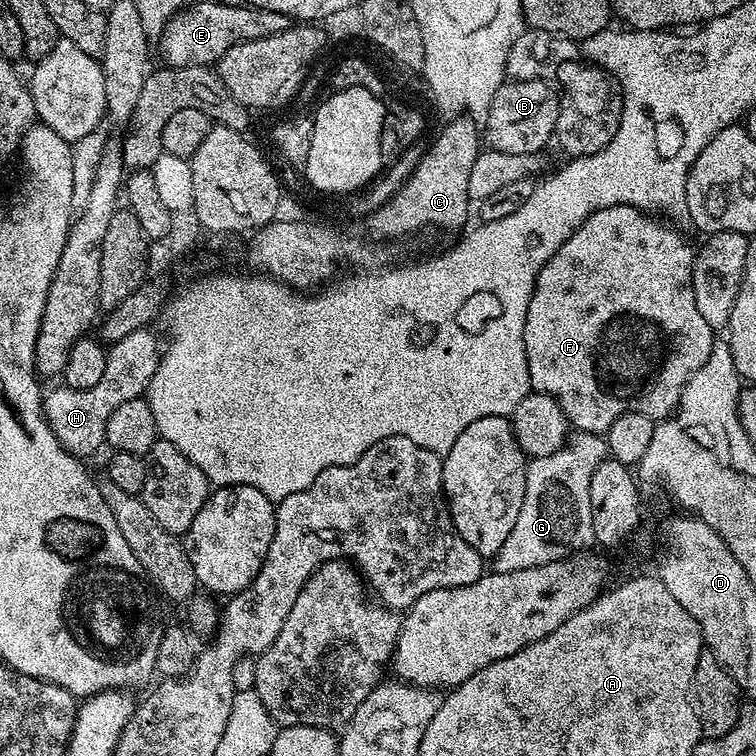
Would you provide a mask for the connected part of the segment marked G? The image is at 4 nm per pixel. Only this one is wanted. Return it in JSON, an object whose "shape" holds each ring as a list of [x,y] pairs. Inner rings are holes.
{"shape":[[[576,432],[571,437],[570,446],[527,461],[522,510],[518,510],[518,522],[514,522],[510,538],[502,542],[502,550],[498,550],[494,558],[495,571],[526,570],[530,566],[563,560],[593,547],[596,535],[592,529],[590,478],[607,456],[608,441],[603,435]]]}

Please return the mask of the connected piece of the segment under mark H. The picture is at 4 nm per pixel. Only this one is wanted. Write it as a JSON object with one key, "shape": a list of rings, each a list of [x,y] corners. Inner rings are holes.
{"shape":[[[147,327],[134,330],[121,341],[114,341],[108,348],[108,361],[102,379],[90,390],[74,390],[59,386],[44,397],[44,417],[58,442],[77,458],[92,456],[101,447],[105,447],[106,422],[110,414],[122,406],[122,402],[141,399],[147,393],[150,382],[160,365],[162,344],[156,341],[154,333]]]}

